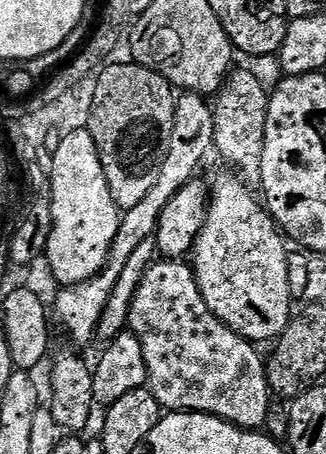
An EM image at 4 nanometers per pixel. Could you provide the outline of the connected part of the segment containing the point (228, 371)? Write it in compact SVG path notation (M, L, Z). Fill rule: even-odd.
M167 258L151 265L132 300L130 331L141 342L147 367L146 387L156 396L167 412L206 412L236 424L239 428L259 430L266 422L267 407L273 401L271 387L267 385L267 366L254 343L240 332L235 332L205 302L190 263Z

